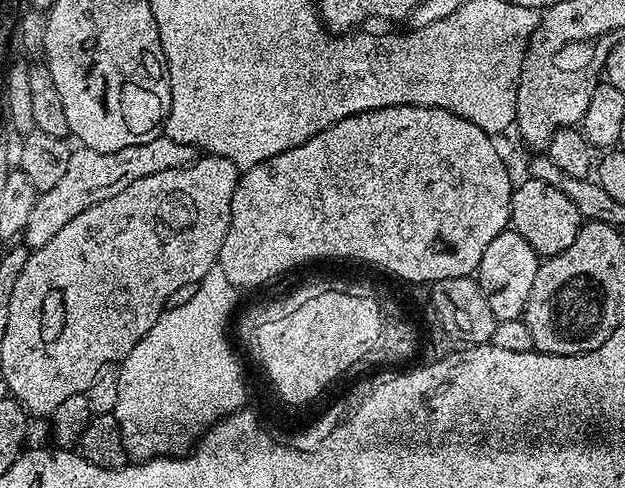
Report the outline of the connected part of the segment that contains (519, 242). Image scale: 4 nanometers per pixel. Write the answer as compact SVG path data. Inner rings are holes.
M507 228L491 244L487 244L487 252L483 252L483 260L477 265L475 277L483 288L483 296L487 296L487 305L495 312L498 322L521 318L525 312L527 296L531 296L531 284L535 284L535 276L539 265L539 256L519 236L519 232Z

